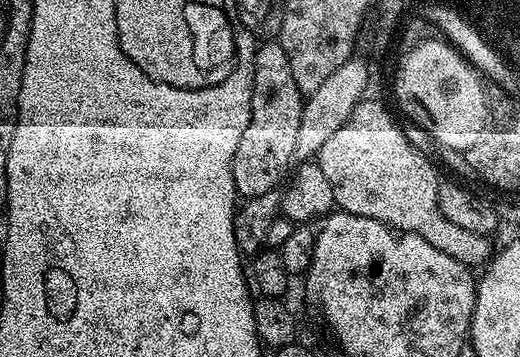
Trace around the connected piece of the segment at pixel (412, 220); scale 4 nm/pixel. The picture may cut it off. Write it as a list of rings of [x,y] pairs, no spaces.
[[[365,99],[354,107],[350,119],[339,131],[334,131],[330,139],[318,154],[318,164],[322,167],[322,175],[326,175],[330,183],[330,191],[334,191],[336,205],[345,213],[366,215],[366,219],[378,219],[378,223],[386,223],[390,228],[401,233],[413,233],[426,243],[438,247],[438,251],[446,251],[450,259],[458,259],[458,263],[469,267],[487,266],[493,256],[494,248],[487,236],[474,231],[466,231],[466,227],[457,227],[442,215],[442,207],[438,207],[436,187],[438,176],[436,169],[408,142],[400,125],[384,110],[380,101]]]

